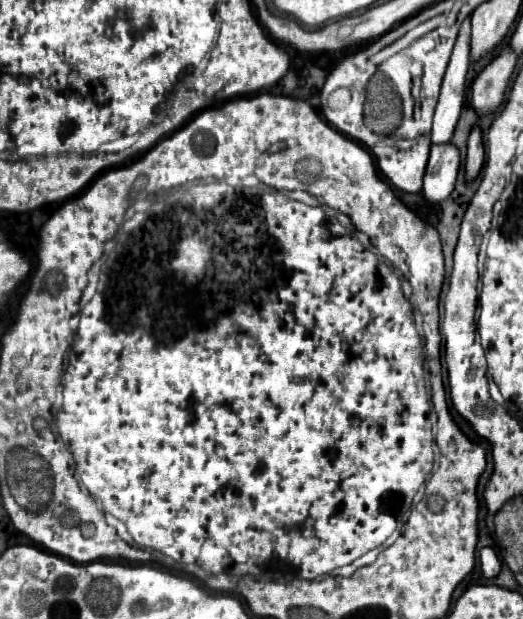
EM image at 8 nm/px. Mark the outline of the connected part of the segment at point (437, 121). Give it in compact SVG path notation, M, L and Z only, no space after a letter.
M467 16L461 24L443 84L439 104L435 108L431 140L433 142L449 142L459 120L463 102L465 102L465 78L469 70L469 20Z

